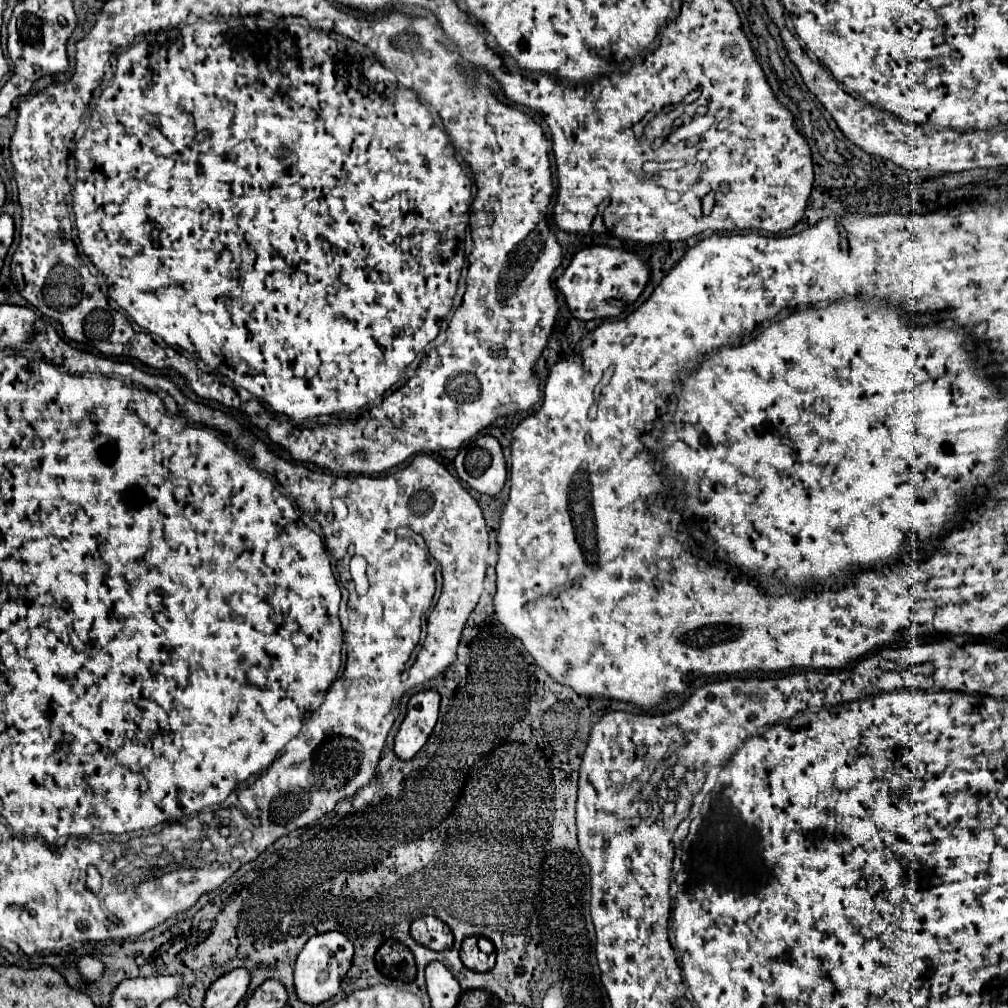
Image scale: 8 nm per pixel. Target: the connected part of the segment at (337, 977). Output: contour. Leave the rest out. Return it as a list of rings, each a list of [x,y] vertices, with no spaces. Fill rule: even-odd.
[[[326,932],[326,934],[312,936],[302,948],[302,952],[298,954],[294,966],[294,986],[296,986],[298,1000],[314,1006],[332,998],[340,988],[340,980],[344,978],[344,974],[352,964],[352,956],[354,956],[354,946],[344,934]]]

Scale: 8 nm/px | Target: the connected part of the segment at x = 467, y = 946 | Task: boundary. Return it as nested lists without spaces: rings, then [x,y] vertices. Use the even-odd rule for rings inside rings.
[[[470,936],[464,940],[462,944],[462,950],[460,950],[460,958],[464,962],[466,968],[474,970],[474,972],[488,972],[494,968],[494,960],[496,960],[496,954],[484,954],[480,952],[478,948],[478,938],[476,936]]]

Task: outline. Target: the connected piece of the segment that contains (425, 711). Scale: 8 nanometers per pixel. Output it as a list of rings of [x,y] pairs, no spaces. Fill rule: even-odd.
[[[434,688],[416,692],[408,700],[406,718],[394,740],[394,752],[398,754],[398,758],[410,760],[426,744],[438,720],[438,706],[440,694]]]

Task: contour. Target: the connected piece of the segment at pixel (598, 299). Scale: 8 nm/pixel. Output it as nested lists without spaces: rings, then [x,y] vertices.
[[[594,246],[580,250],[566,272],[558,278],[556,286],[564,294],[570,314],[578,320],[594,320],[594,318],[610,318],[624,312],[626,304],[636,302],[636,298],[644,292],[650,280],[652,268],[650,262],[642,256],[610,246]]]

